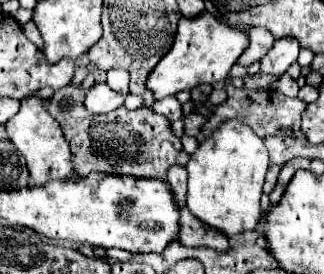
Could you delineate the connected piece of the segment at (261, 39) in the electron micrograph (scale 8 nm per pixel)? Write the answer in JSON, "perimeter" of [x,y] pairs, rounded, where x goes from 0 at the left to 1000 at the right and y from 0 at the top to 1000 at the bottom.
{"perimeter":[[[772,102],[772,168],[753,182],[753,197],[735,212],[735,234],[772,241],[790,219],[809,219],[815,197],[840,175],[846,131],[821,102]]]}

